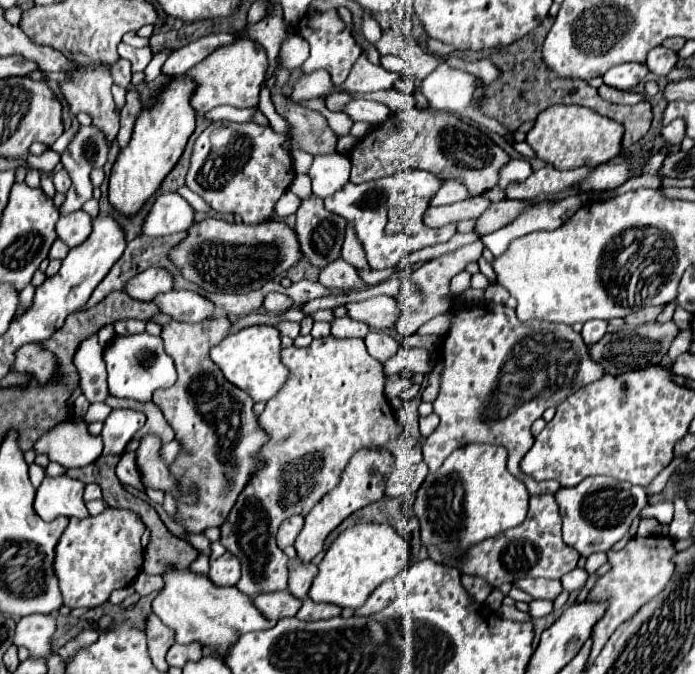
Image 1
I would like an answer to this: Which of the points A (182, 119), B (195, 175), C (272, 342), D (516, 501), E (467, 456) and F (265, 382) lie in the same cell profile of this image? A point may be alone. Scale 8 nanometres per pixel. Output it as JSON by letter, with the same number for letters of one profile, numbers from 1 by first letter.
{"A":1,"B":2,"C":3,"D":4,"E":4,"F":3}

